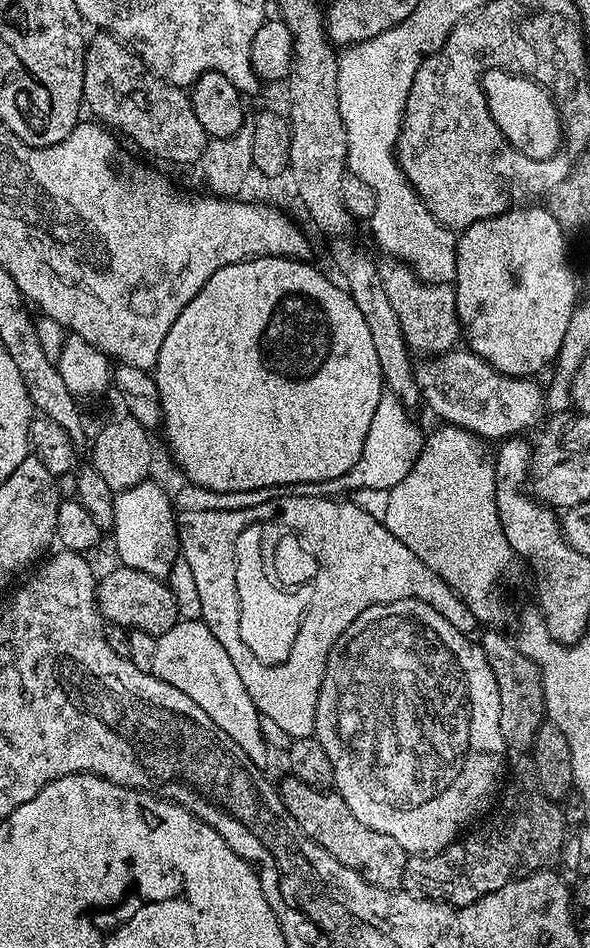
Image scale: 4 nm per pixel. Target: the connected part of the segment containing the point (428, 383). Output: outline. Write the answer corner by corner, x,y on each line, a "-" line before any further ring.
453,350
442,356
424,358
415,365
416,381
420,387
421,401
436,416
441,416
444,424
453,424
472,432
481,441
496,440
503,442
509,438
519,437
527,428
532,428
536,423
539,425
546,416
546,392
543,387
539,388
532,378
522,376
507,376
494,366
490,366
480,356
475,356
470,350

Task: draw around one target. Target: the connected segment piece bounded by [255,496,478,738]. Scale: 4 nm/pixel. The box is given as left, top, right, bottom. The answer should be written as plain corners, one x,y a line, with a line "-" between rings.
327,496
302,497
301,500
292,500
292,508
288,508
288,512
292,512
292,520
296,520
296,528
302,529
299,537
308,536
308,540
312,540
313,546
316,547
315,551
319,552
317,560
321,562
322,576
320,597
316,603
316,612
305,616
300,644
296,644
296,652
292,656
293,664
284,664
286,671
276,676
276,680
280,680
280,700
268,700
268,696
259,696
255,701
261,717
282,726
282,730
291,738
310,736
315,733
316,707
326,674
328,655
340,635
355,622
358,614
362,614
362,610
366,610
369,606
389,604
399,600
421,600
434,606
434,610
438,610
438,614
442,614
442,618
446,618
446,622
450,622
450,626
458,630
472,634
478,627
478,621
470,606
466,606
466,602
460,600
457,592
437,572
430,570
430,566
426,566
426,562
422,562
422,558
418,558
418,554
414,554
410,546
398,542
398,538
394,538
394,534
386,530
383,519
376,517
375,520
366,509
359,508
348,500
351,499

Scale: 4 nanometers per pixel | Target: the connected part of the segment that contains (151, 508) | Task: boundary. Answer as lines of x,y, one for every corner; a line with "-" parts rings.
145,482
128,488
125,492
115,493
114,502
115,531
120,531
116,536
116,556
121,565
140,570
144,574
152,575
158,580
167,581
170,570
174,570
174,562
181,559
180,531
176,528
178,513
174,507
174,500
153,482

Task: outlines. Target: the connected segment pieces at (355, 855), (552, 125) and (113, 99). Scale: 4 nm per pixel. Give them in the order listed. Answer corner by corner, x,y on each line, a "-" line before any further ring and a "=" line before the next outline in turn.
288,774
278,791
286,810
302,826
302,830
315,844
322,846
326,854
338,858
342,866
354,870
366,882
379,888
399,889
404,882
404,871
410,853
402,850
390,834
378,834
378,830
370,830
370,826
362,826
354,814
350,814
350,806
335,790
312,788
297,776
=
489,68
481,75
487,108
501,135
505,136
522,154
532,159
548,160
556,155
563,141
563,128
551,93
531,77
507,72
502,68
=
97,31
95,35
84,50
83,107
87,111
89,108
101,125
133,140
142,151
160,160
192,165
200,161
210,137
202,130
198,114
194,114
189,93
149,72
127,43
108,32

